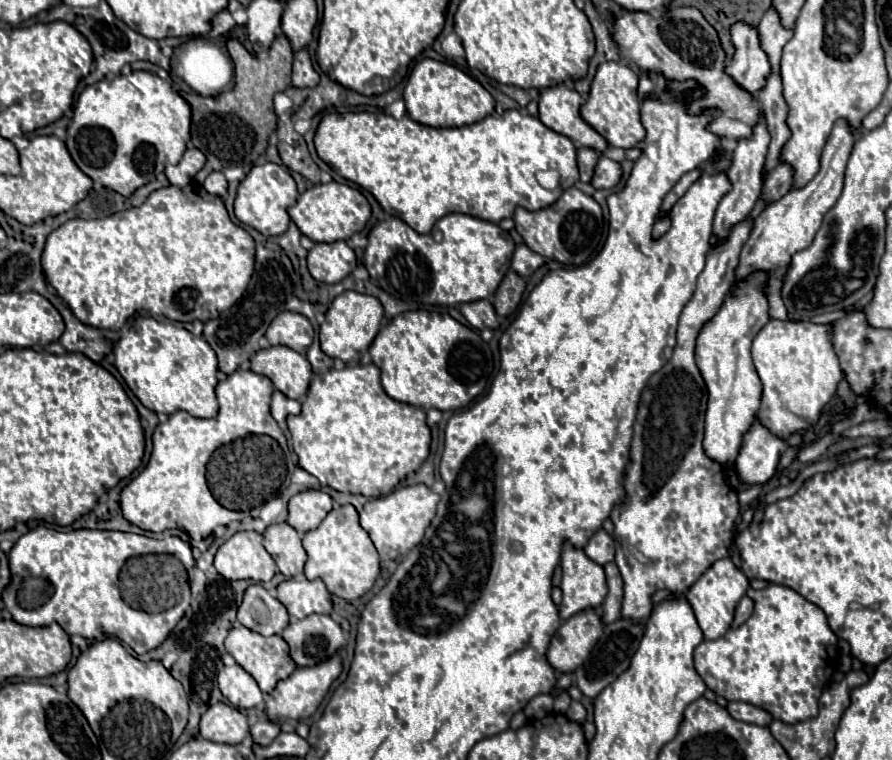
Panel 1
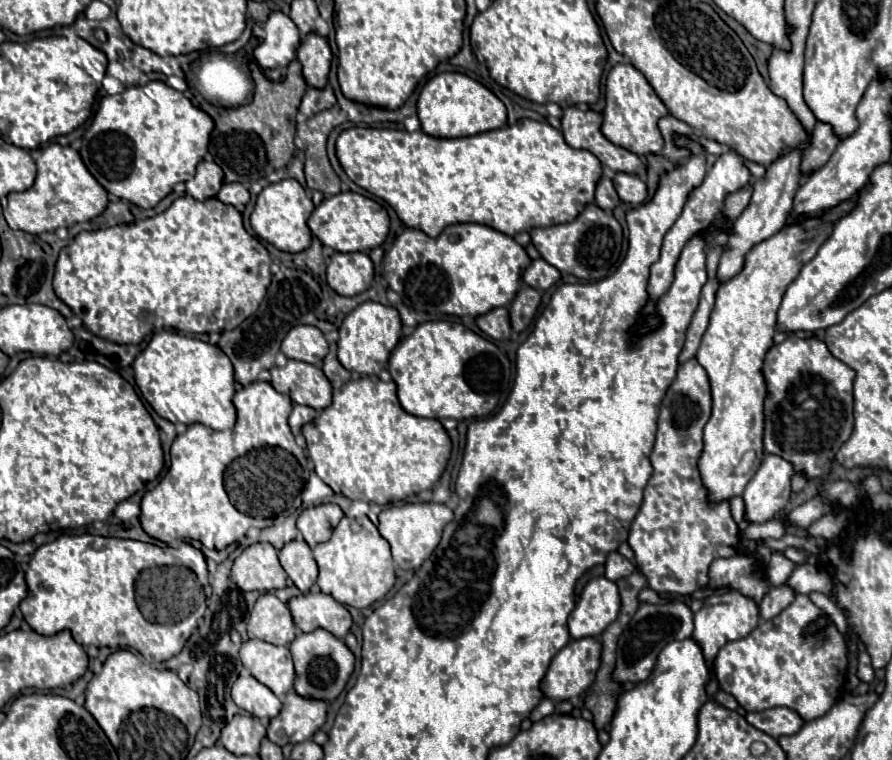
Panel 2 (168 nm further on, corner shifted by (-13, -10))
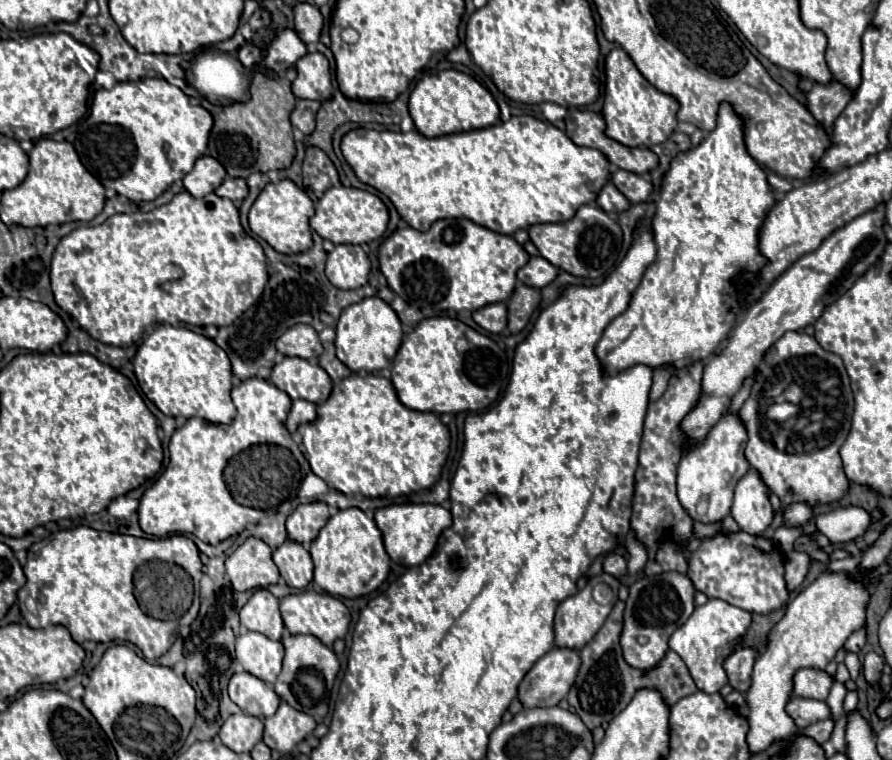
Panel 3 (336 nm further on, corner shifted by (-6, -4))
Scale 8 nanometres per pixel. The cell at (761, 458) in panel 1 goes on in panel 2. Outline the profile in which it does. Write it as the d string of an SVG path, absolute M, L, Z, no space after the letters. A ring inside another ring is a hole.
M766 455L760 469L746 485L744 499L744 519L748 523L766 523L782 511L790 499L790 479L794 469L788 461L776 455Z

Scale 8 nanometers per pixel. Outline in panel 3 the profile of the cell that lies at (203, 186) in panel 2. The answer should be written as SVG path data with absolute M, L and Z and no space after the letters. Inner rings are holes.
M199 157L195 161L193 171L183 177L183 185L193 197L205 197L205 195L213 193L223 183L225 175L227 173L221 167L221 163L217 163L217 159Z

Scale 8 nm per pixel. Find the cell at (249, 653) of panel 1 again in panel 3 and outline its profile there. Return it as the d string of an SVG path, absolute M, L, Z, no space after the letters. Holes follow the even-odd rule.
M247 631L237 637L237 661L247 673L269 685L273 685L281 673L283 653L285 651L281 641L271 641L261 633Z

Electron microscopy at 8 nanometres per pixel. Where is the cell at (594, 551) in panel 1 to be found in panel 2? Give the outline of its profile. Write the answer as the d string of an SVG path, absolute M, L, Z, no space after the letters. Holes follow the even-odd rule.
M618 551L610 553L606 559L606 577L610 581L618 581L620 577L626 577L628 573L632 573L636 567L634 563L630 563L626 557L622 557Z

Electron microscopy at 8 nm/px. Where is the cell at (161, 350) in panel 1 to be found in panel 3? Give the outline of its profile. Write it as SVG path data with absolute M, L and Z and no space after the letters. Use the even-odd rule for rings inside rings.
M159 325L145 337L133 357L135 377L147 399L173 417L199 417L209 423L231 423L235 405L231 401L231 363L227 353L211 339L185 327Z

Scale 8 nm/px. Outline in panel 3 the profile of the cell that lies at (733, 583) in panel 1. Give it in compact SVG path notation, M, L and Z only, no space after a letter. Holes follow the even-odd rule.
M709 599L705 605L695 607L693 615L681 625L669 639L669 649L675 651L687 665L691 677L699 691L705 693L719 693L719 689L727 683L727 675L723 671L723 659L731 653L735 641L747 631L751 625L751 613L729 605L721 599Z

